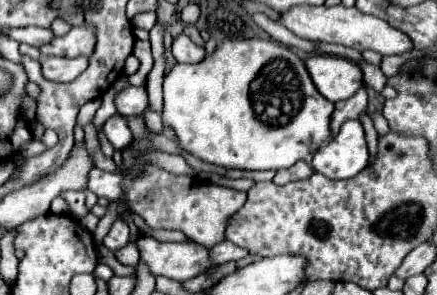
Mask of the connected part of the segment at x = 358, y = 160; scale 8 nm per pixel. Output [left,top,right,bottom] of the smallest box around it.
[312,120,370,180]

